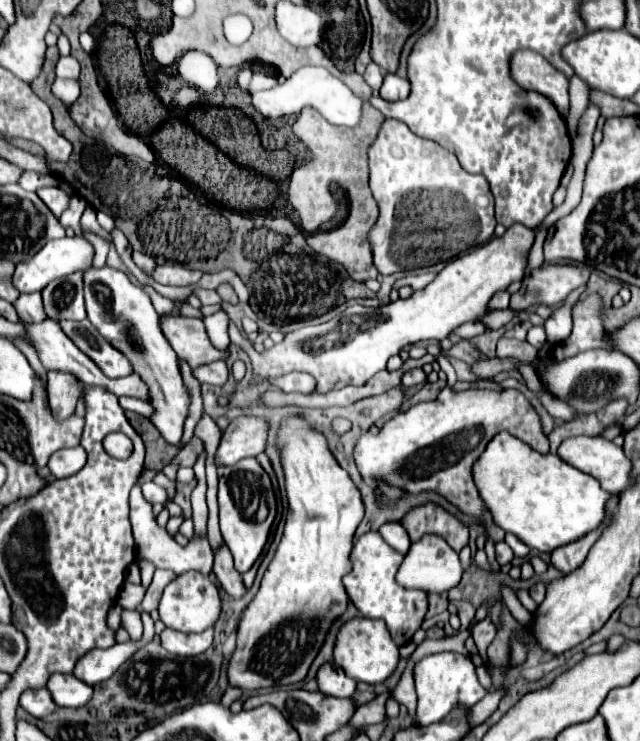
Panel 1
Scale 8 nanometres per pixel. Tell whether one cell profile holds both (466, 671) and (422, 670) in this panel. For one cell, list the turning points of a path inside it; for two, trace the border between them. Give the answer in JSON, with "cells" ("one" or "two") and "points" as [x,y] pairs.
{"cells":"one","points":[[444,670]]}

